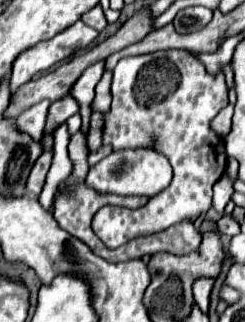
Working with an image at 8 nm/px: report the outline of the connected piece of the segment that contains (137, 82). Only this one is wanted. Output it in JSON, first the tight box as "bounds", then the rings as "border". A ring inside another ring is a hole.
{"bounds":[93,50,227,248],"border":[[[161,50],[155,54],[145,56],[131,56],[117,62],[113,70],[111,94],[113,104],[109,112],[103,114],[103,144],[109,144],[113,150],[137,150],[137,148],[151,148],[167,156],[173,166],[173,182],[159,192],[155,198],[137,210],[127,210],[121,206],[103,206],[93,218],[93,230],[103,240],[107,248],[119,248],[125,242],[147,236],[153,232],[167,230],[179,222],[195,222],[199,216],[207,214],[211,208],[213,186],[225,174],[227,166],[227,152],[223,146],[223,138],[215,134],[211,128],[211,120],[219,114],[221,108],[227,106],[227,82],[225,76],[213,76],[205,70],[203,62],[193,56],[189,50]]]}

